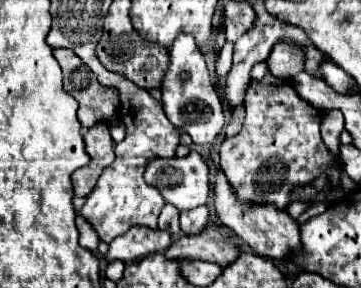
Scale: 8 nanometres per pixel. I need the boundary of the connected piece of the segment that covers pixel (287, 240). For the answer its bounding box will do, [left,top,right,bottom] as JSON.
[213,168,299,260]

